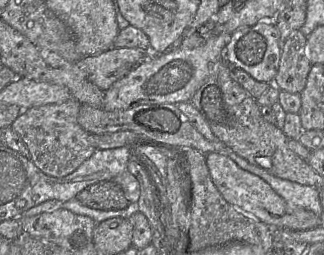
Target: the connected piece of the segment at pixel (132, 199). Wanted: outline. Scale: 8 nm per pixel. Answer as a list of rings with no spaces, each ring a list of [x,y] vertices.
[[[125,170],[112,180],[100,181],[84,188],[75,199],[98,210],[132,210],[139,196],[139,181]]]

